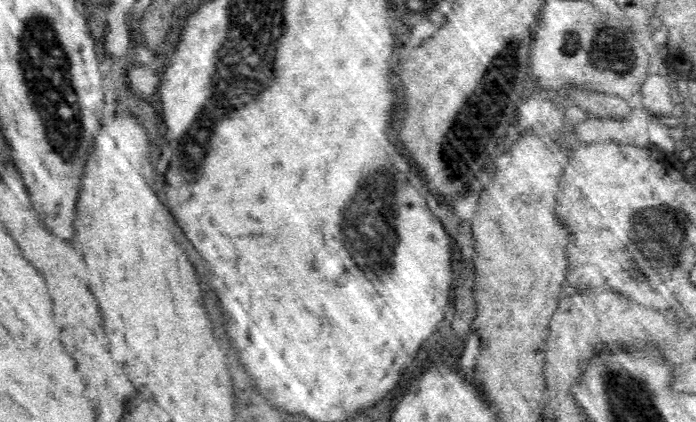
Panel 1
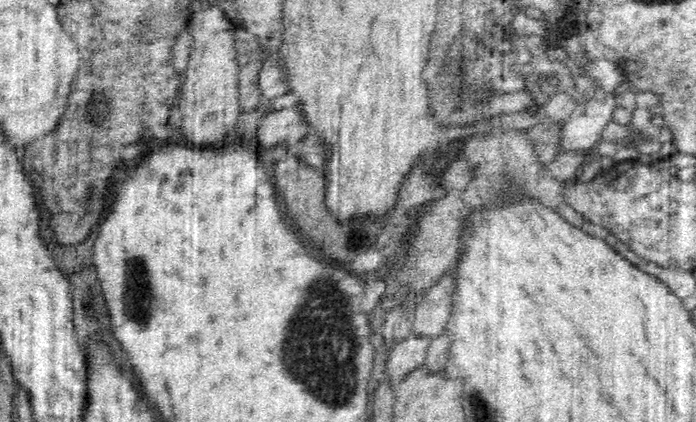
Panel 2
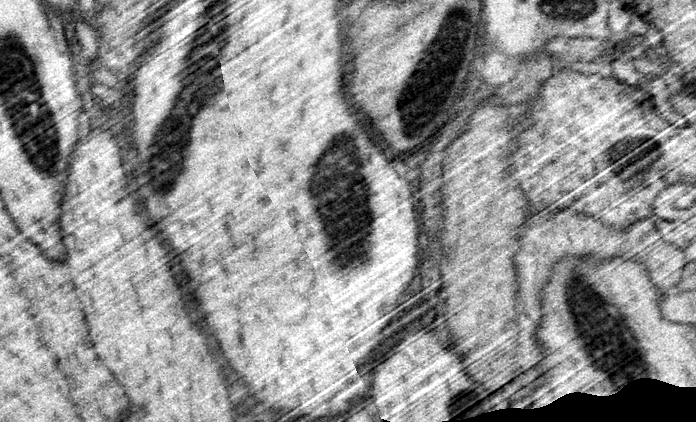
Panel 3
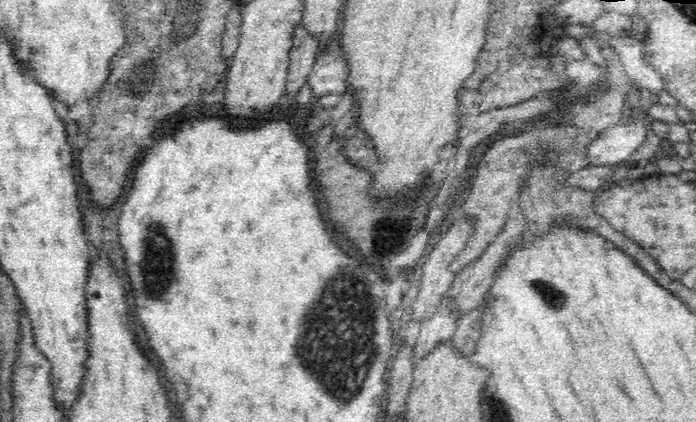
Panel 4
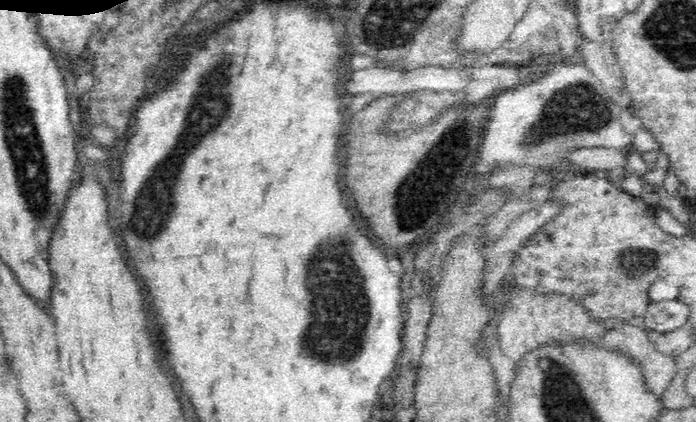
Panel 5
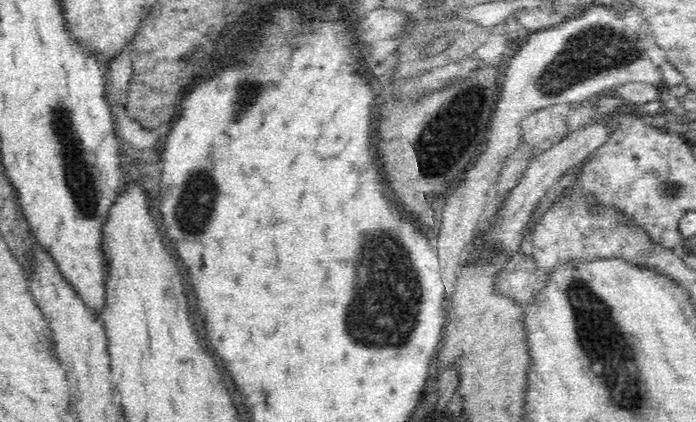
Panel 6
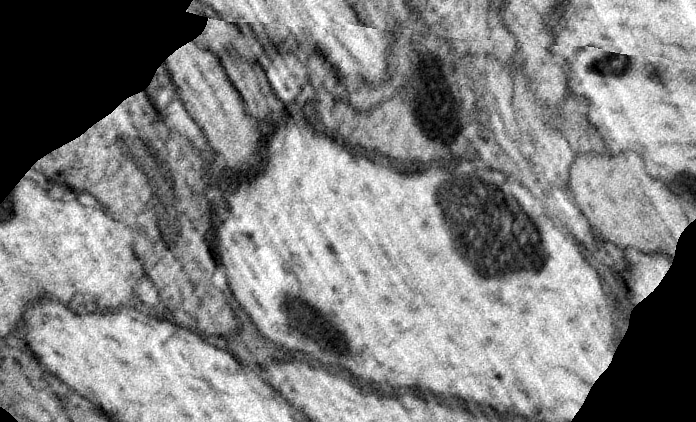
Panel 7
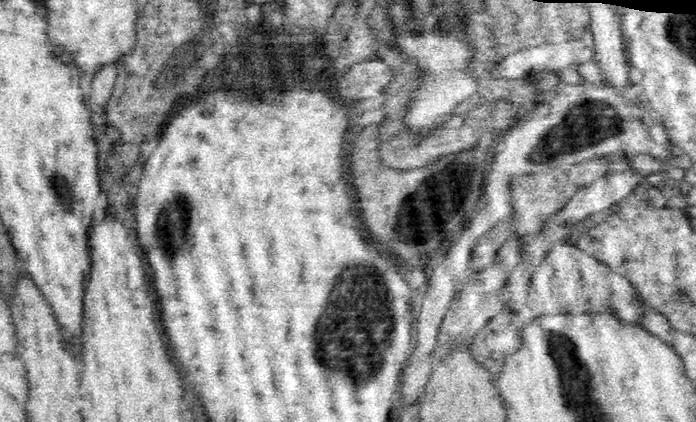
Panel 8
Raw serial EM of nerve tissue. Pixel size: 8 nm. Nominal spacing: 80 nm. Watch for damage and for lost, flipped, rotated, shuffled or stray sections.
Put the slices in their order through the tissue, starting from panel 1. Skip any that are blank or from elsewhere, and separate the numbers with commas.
1, 3, 5, 6, 8, 7, 4, 2

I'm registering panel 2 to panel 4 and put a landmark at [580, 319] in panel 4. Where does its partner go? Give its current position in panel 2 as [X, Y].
[557, 313]

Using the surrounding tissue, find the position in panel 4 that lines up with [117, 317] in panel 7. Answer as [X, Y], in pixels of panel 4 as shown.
[45, 84]

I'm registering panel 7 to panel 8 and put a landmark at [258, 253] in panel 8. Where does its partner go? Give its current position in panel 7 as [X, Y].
[367, 254]

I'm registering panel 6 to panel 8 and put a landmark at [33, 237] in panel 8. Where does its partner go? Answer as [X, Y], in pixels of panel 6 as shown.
[56, 238]

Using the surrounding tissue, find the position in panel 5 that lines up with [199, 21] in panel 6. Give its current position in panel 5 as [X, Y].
[160, 40]

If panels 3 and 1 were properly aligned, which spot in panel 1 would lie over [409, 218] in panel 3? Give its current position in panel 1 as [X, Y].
[438, 270]

